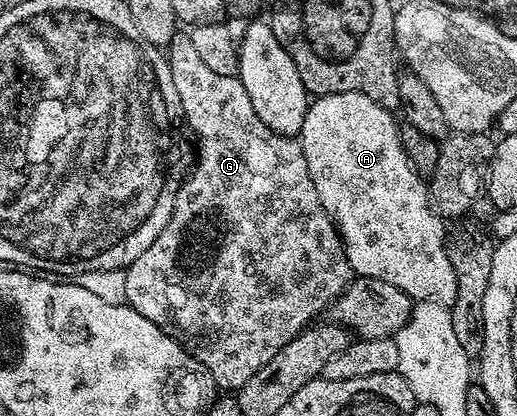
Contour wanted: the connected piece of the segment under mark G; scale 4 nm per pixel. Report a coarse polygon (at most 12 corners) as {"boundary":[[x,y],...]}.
{"boundary":[[165,49],[199,161],[127,303],[238,390],[353,273],[303,145]]}

